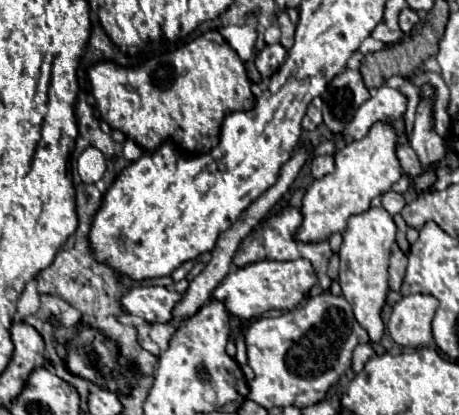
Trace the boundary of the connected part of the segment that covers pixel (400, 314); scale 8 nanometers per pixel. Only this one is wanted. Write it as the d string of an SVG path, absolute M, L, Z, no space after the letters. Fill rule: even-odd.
M410 294L392 306L388 332L398 346L428 346L432 342L432 318L438 300L430 294Z

